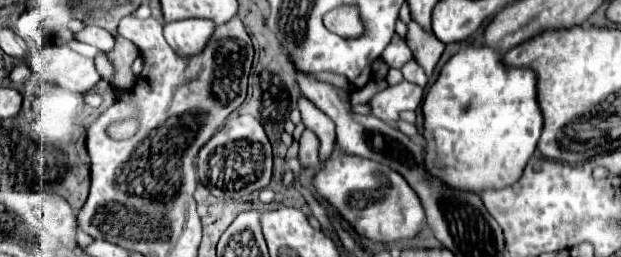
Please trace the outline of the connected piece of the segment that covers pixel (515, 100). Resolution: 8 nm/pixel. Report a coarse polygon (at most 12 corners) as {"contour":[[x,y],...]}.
{"contour":[[482,42],[426,96],[372,98],[396,124],[424,112],[446,184],[514,184],[544,128],[538,74]]}

